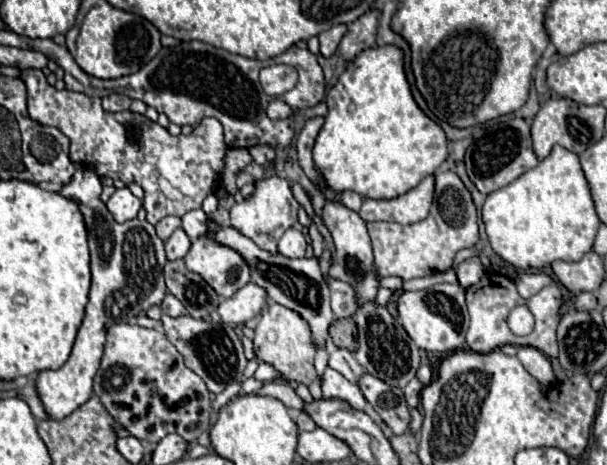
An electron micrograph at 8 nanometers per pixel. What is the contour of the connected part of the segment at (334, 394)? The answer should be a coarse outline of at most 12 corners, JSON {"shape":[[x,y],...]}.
{"shape":[[332,368],[324,372],[326,400],[344,400],[356,410],[368,406],[362,390]]}

